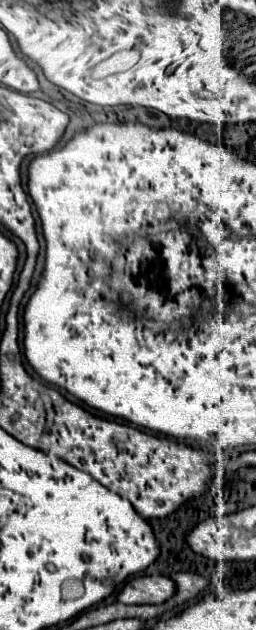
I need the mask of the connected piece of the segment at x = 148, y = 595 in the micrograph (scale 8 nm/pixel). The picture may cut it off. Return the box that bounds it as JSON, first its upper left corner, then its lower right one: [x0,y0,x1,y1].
[118,574,176,604]

